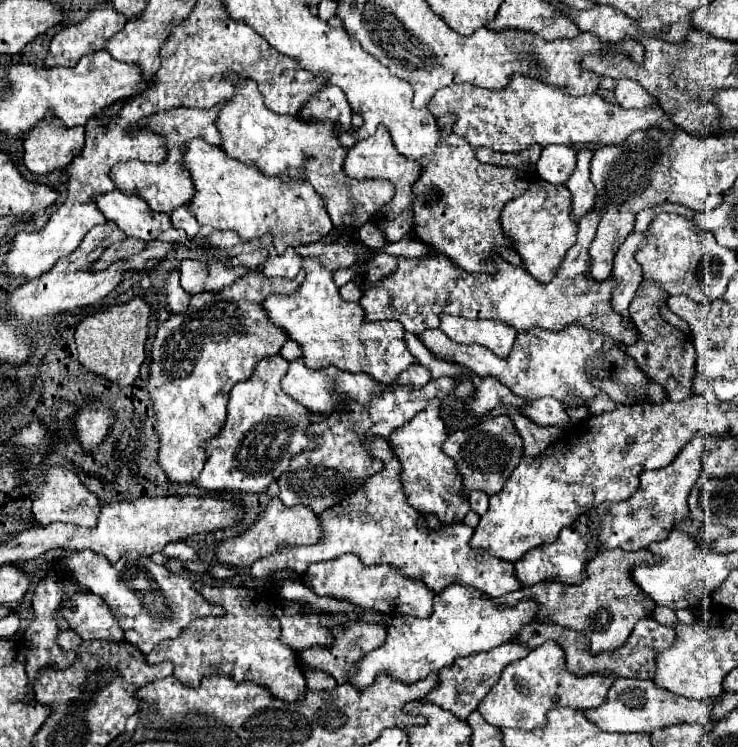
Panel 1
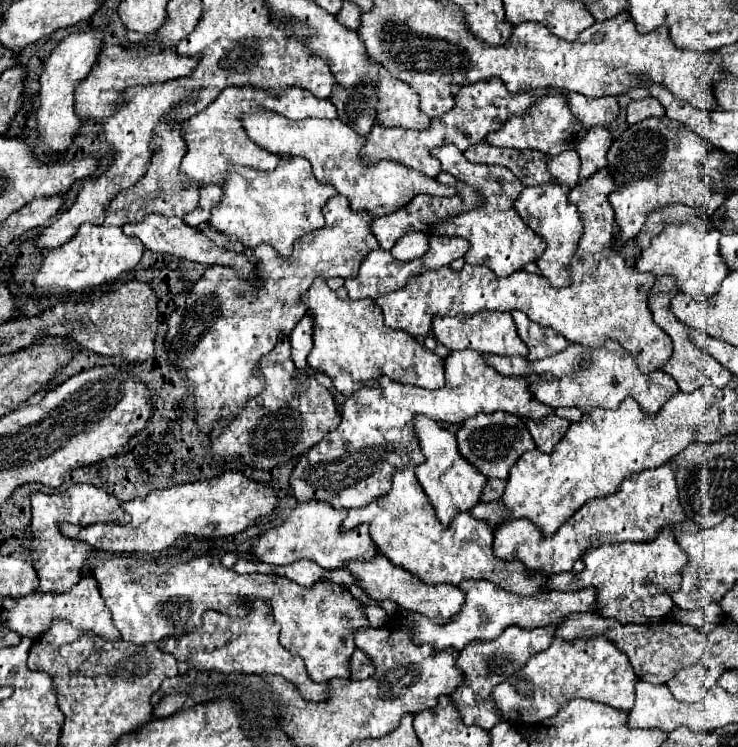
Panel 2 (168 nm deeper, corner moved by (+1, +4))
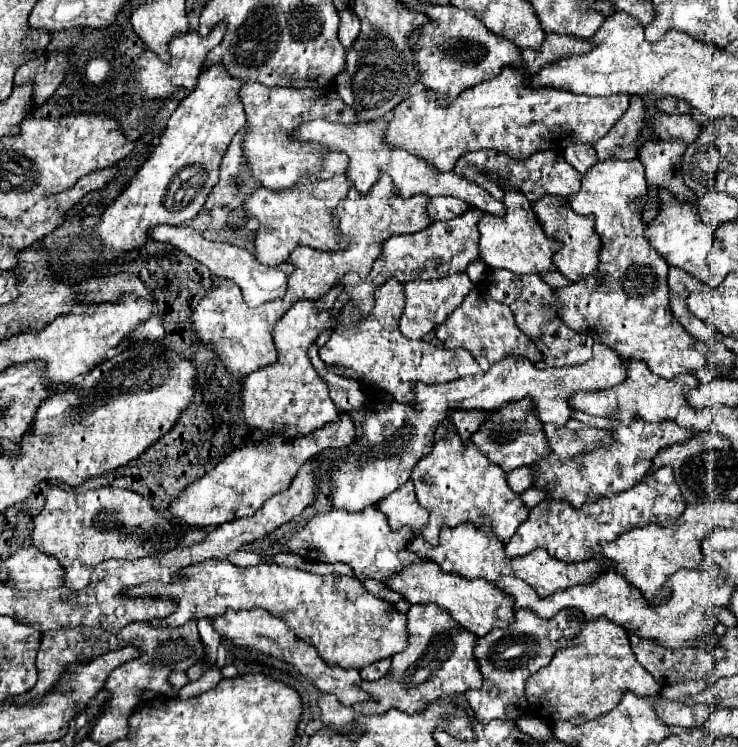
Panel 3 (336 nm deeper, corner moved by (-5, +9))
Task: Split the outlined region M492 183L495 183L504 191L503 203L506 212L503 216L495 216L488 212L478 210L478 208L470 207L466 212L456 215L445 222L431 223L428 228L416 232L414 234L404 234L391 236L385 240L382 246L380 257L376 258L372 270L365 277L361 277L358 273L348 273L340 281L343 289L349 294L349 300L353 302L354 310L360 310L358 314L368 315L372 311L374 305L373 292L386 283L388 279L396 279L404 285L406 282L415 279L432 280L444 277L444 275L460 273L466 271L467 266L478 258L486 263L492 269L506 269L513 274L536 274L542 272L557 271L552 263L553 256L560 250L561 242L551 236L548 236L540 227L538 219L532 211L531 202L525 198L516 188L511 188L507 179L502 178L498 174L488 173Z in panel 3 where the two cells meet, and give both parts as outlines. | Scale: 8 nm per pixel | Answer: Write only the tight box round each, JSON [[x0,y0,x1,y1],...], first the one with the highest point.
[[478,173,561,274],[340,207,482,315]]

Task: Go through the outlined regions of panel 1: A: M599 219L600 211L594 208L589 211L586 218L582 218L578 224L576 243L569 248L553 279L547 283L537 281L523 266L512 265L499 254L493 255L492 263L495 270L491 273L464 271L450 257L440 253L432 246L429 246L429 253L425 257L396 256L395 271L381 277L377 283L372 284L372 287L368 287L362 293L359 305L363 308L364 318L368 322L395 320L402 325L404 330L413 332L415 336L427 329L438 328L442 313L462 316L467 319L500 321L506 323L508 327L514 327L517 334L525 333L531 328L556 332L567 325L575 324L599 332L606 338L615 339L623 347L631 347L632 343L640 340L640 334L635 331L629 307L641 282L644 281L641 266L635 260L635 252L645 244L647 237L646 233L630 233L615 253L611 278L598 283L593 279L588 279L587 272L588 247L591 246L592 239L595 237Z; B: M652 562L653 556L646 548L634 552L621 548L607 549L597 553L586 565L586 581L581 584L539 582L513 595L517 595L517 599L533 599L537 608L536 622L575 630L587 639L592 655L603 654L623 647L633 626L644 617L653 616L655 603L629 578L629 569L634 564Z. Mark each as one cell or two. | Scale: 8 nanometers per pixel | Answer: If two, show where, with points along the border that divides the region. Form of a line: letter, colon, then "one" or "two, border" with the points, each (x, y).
A: two, border (611, 277), (615, 282), (615, 286), (610, 293), (610, 305), (624, 319), (631, 322)
B: one

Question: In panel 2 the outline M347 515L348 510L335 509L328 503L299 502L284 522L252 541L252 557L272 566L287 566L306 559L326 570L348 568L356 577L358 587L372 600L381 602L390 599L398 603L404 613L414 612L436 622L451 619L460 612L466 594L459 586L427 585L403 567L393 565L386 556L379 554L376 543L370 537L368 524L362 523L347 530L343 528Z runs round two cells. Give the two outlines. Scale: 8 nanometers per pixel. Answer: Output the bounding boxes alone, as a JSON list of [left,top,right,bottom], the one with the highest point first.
[[252,502,379,570],[347,554,466,622]]

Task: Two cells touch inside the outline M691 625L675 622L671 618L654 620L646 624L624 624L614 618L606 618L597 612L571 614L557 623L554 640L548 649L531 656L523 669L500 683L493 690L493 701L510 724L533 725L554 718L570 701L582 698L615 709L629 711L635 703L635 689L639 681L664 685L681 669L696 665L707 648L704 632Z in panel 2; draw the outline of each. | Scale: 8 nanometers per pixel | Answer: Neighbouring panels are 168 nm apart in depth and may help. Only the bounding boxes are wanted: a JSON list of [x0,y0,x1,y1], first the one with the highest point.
[[555,612,707,685],[493,635,638,725]]

